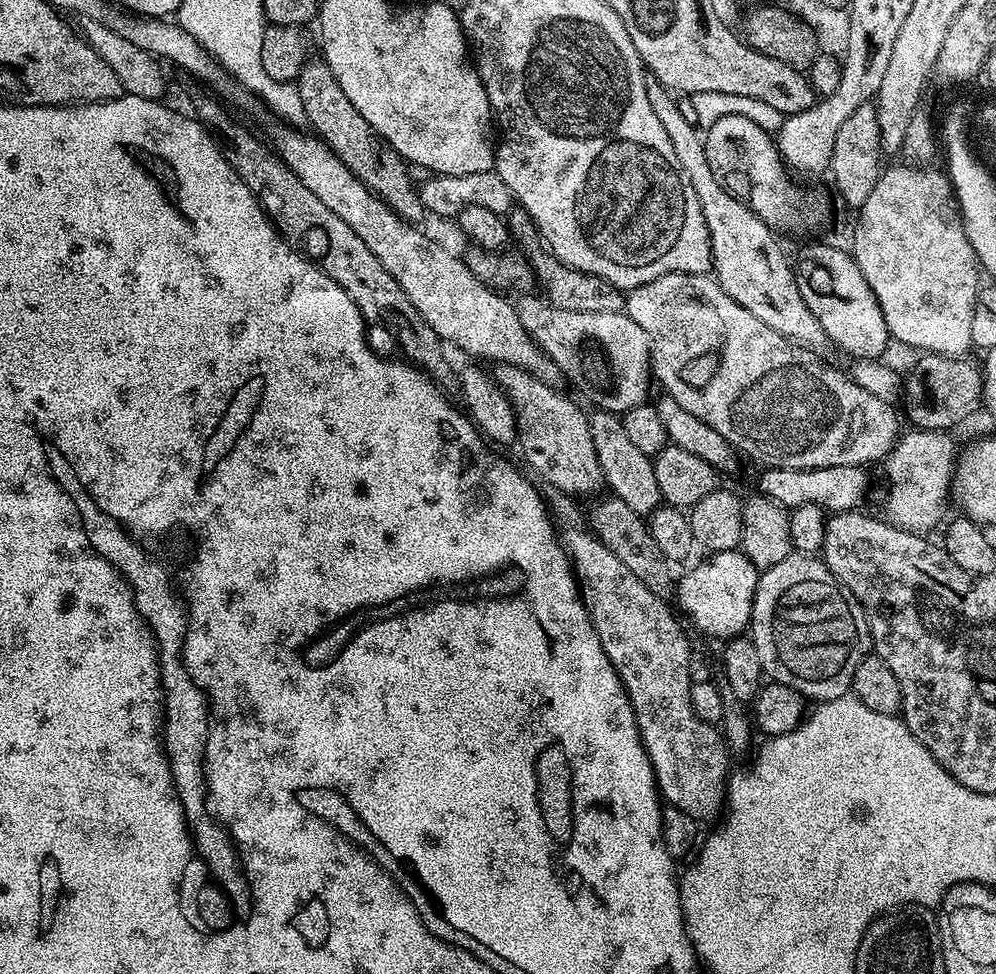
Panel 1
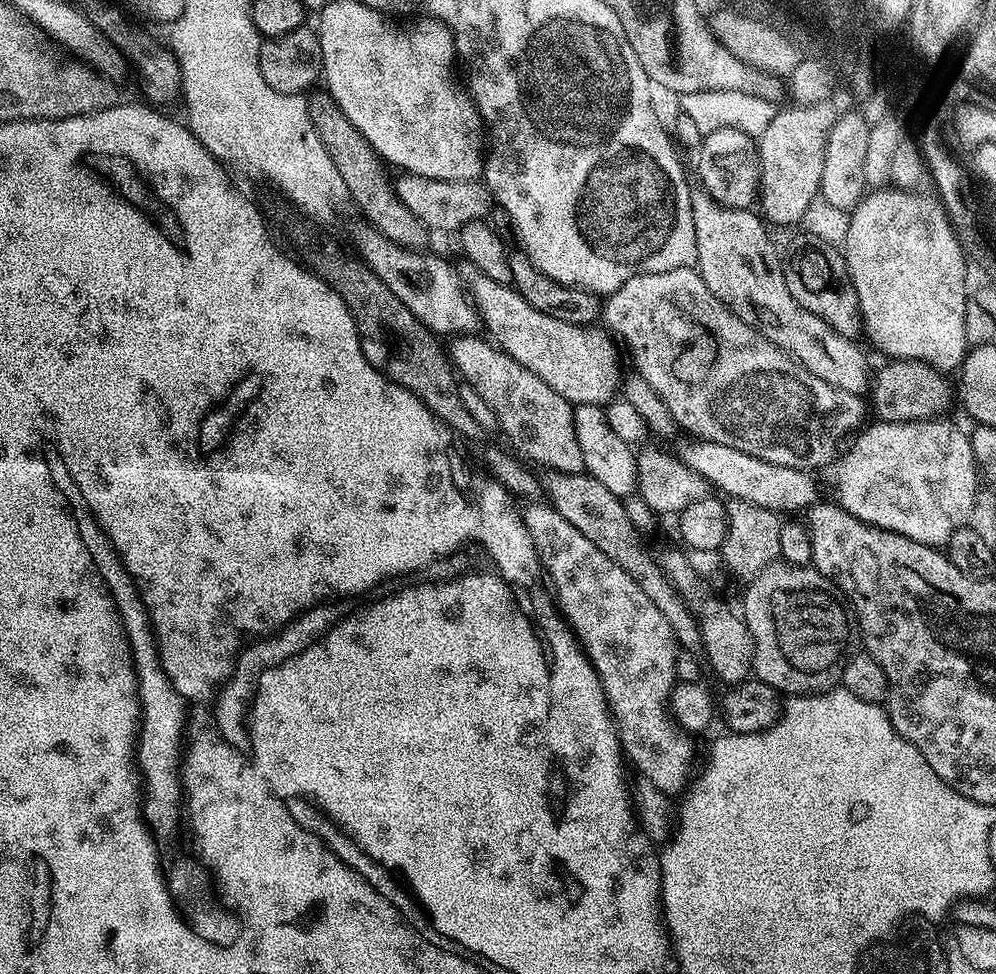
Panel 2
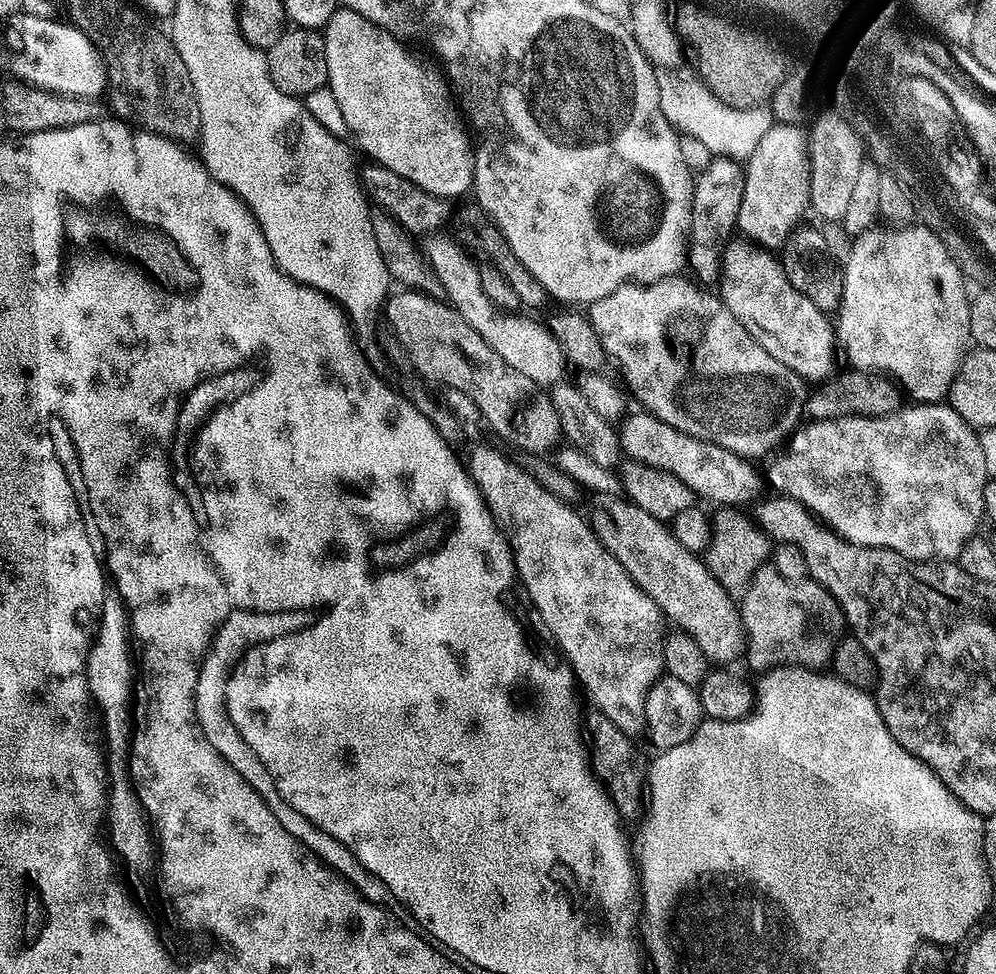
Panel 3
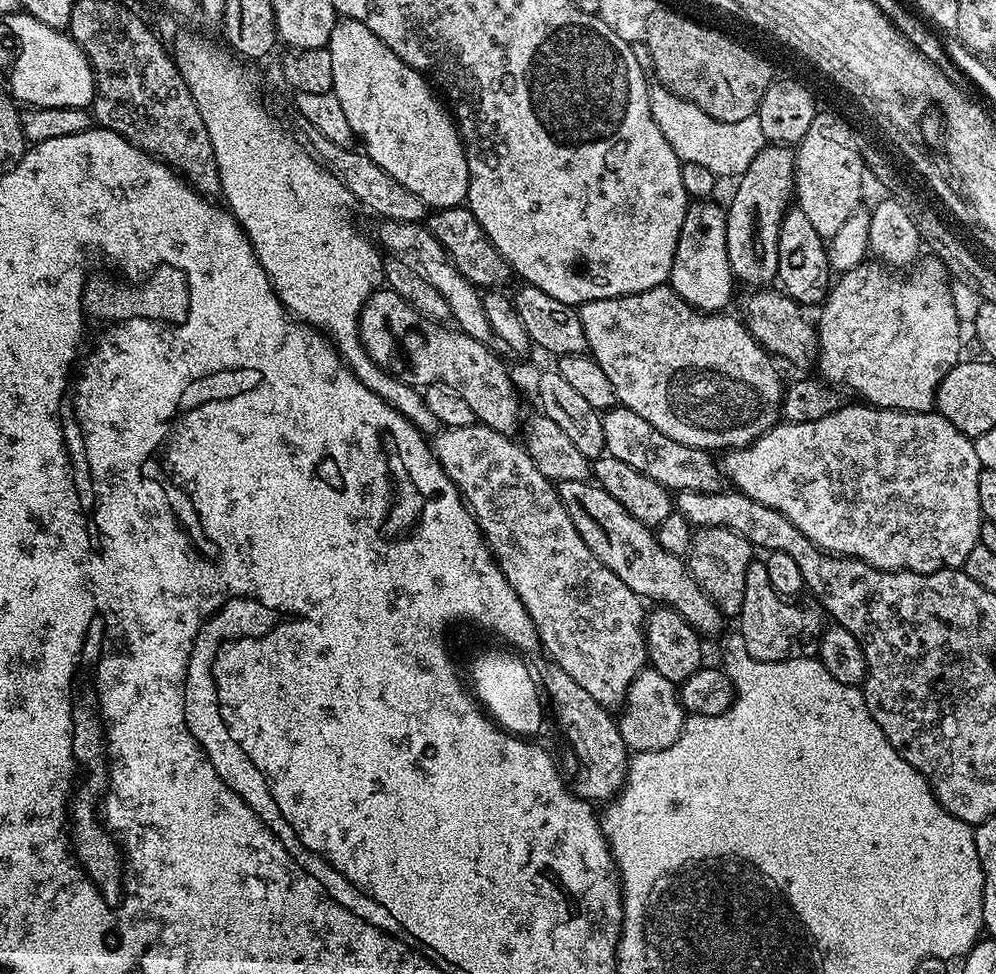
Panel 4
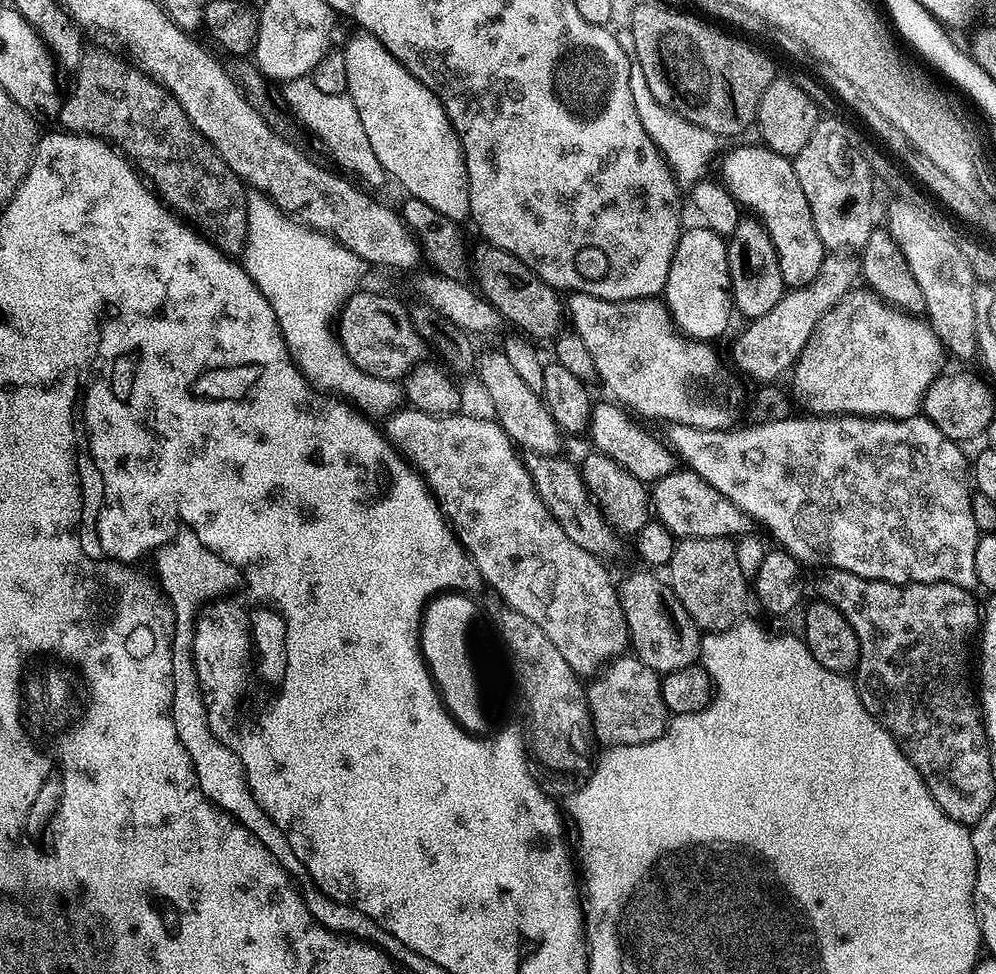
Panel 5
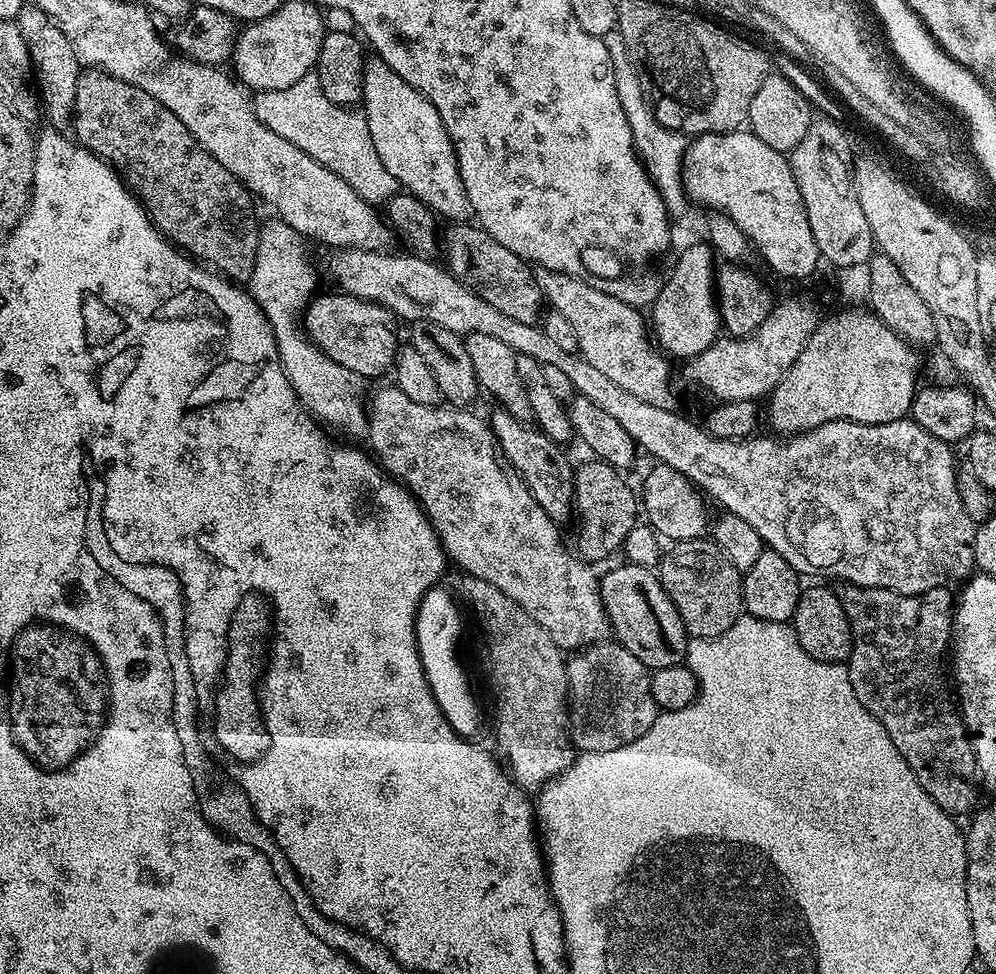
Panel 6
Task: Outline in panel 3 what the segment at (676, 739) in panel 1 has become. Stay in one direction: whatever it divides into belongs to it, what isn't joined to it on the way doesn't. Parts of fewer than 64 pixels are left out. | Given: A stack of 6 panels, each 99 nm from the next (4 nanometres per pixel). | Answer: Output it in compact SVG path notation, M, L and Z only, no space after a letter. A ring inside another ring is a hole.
M476 448L472 452L472 457L467 457L466 467L468 473L472 475L472 481L480 487L480 492L484 495L484 501L487 502L488 508L492 512L492 517L495 518L497 524L500 525L507 535L508 542L512 546L512 556L516 559L516 574L519 583L522 585L541 625L546 629L546 632L548 628L549 634L556 639L554 641L555 647L559 649L572 668L583 695L585 697L588 695L592 699L591 707L606 718L610 718L610 722L614 722L614 726L618 726L618 730L622 730L622 734L633 738L639 737L639 732L641 735L645 731L646 694L652 689L654 682L665 675L664 642L666 631L664 632L664 628L666 629L666 621L664 615L660 613L660 608L632 581L630 574L626 574L626 570L622 570L618 558L614 558L614 554L610 554L610 550L606 550L606 546L602 546L602 542L594 534L591 523L585 517L583 520L572 509L575 507L571 503L562 501L554 494L550 494L550 490L546 490L541 486L529 472L520 467L515 459L507 460L496 448Z

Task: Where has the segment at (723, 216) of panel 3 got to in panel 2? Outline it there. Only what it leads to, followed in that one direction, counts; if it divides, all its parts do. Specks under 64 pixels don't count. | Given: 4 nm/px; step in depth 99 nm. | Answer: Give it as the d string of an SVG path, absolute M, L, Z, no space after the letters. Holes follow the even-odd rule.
M733 128L707 133L698 149L700 155L699 183L717 204L748 206L757 199L760 186L760 157L758 144L751 136Z

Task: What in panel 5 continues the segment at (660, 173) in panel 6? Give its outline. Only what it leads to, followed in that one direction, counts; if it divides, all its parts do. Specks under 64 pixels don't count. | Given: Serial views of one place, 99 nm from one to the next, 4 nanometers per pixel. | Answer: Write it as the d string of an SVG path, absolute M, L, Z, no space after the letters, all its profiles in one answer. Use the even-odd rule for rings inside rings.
M634 62L630 66L630 94L634 97L634 110L638 110L638 118L642 118L642 130L650 134L654 146L658 146L665 162L672 167L672 175L677 181L681 185L691 186L705 179L709 175L708 167L722 144L721 137L659 104L654 94L650 94L650 86L646 86L646 74L642 74L642 66Z

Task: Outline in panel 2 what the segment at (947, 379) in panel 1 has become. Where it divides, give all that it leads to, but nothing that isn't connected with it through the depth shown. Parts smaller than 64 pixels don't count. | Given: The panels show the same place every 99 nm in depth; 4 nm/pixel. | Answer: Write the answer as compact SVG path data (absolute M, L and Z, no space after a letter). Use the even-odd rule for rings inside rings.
M898 360L884 362L880 369L875 369L870 380L870 408L876 411L875 419L885 424L910 422L936 418L948 404L948 384L945 375L937 369L921 363L920 360Z

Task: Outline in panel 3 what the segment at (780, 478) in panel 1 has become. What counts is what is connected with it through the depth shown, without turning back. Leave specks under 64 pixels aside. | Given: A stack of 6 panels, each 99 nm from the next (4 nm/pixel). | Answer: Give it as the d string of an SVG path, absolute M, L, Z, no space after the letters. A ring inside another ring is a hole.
M643 410L633 411L619 425L618 431L620 434L620 451L627 459L637 460L646 466L654 466L658 470L666 470L670 474L674 474L674 478L686 482L686 486L690 486L690 490L701 501L713 500L713 505L716 506L748 506L744 504L750 503L749 505L751 505L761 499L760 480L762 484L762 476L761 473L760 476L756 473L756 468L752 465L755 463L751 459L734 454L730 450L706 442L702 438L682 434L682 430L674 430L674 426L662 422L652 413Z

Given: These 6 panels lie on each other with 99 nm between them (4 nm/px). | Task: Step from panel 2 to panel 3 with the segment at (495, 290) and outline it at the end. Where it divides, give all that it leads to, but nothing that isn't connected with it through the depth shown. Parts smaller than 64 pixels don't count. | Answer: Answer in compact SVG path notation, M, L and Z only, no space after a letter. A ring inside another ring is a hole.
M443 231L429 232L422 240L422 251L430 262L434 274L438 274L438 282L442 282L447 303L453 310L462 314L478 334L482 334L482 342L506 362L506 366L514 366L518 374L526 374L535 384L555 386L565 379L566 353L558 338L548 329L547 323L531 320L528 316L520 316L519 311L505 312L503 308L494 306L486 294L482 294L480 285L480 269L477 261L472 261L469 249L465 248L455 235L444 236Z

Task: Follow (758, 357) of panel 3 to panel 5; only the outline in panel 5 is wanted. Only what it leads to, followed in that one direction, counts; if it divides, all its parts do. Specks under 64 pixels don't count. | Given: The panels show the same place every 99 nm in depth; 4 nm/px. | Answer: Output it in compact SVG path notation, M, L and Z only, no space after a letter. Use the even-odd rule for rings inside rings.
M573 292L567 297L566 312L570 324L576 327L573 328L575 335L586 342L586 350L590 350L590 358L594 358L599 383L604 383L617 396L613 397L637 417L645 421L665 420L668 426L680 424L698 430L728 430L741 423L746 412L745 381L724 365L723 358L709 341L685 336L672 321L663 299L599 300L585 292Z

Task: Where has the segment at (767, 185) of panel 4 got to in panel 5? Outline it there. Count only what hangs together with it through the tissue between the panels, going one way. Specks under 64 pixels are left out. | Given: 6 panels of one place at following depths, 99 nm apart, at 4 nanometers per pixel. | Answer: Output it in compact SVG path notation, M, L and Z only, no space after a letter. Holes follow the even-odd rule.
M741 218L731 236L727 237L728 269L732 283L732 303L735 311L744 318L755 318L774 310L784 296L786 285L780 267L778 254L770 234L760 223L759 219Z

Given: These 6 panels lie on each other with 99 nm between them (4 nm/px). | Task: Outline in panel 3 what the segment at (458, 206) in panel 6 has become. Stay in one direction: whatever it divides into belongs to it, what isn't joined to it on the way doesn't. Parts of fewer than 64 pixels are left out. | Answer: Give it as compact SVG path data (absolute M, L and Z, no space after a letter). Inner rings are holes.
M337 7L336 13L324 25L322 35L328 71L326 86L334 98L338 98L338 107L346 118L349 133L353 137L356 135L361 150L372 156L368 158L383 168L394 170L394 174L402 174L402 178L435 196L453 198L469 191L472 188L472 171L476 165L474 144L468 141L469 129L454 103L453 93L445 77L432 68L423 68L404 49L407 47L397 37L382 30L377 24L371 24L362 18L362 14L349 8Z

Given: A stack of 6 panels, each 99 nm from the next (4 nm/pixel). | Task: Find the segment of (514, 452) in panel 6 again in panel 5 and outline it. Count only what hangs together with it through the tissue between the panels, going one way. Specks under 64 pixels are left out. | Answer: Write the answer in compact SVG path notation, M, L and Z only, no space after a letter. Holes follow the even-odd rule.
M534 455L527 457L528 472L532 476L532 485L536 488L538 498L542 498L546 510L550 510L558 526L566 530L566 538L570 538L570 542L582 546L582 550L586 550L592 556L607 558L614 555L620 548L621 537L612 527L612 523L604 517L604 511L601 510L600 505L592 499L588 487L580 477L579 467L564 459Z

